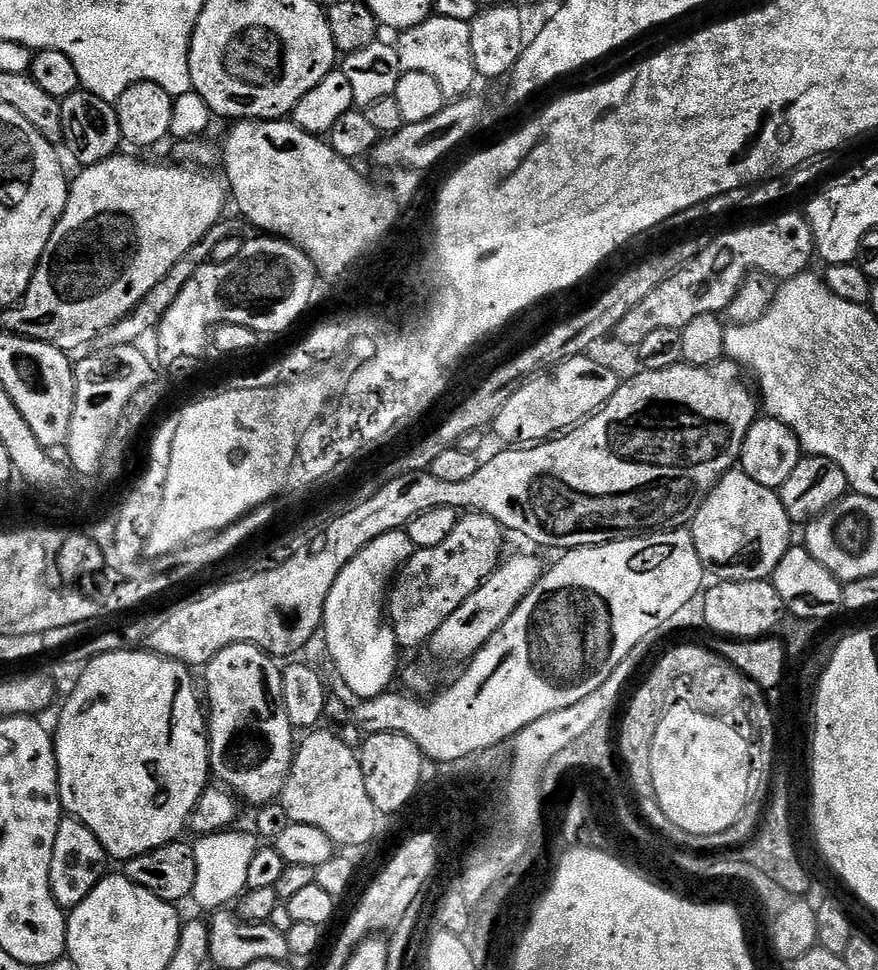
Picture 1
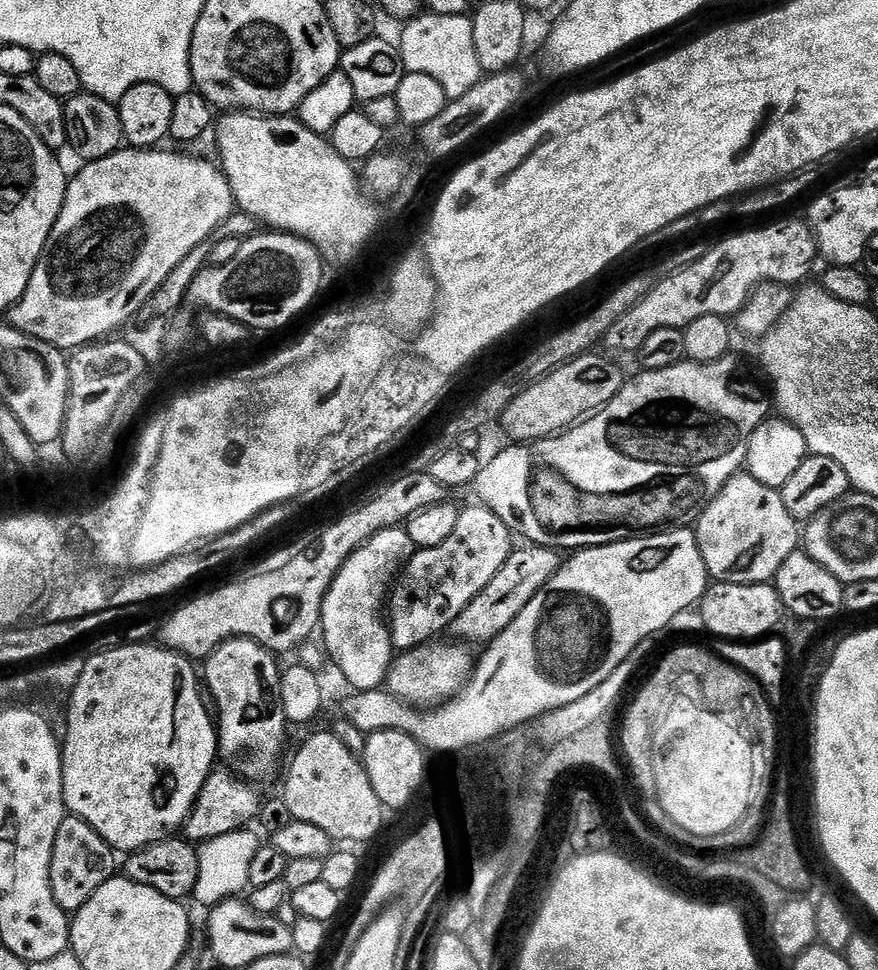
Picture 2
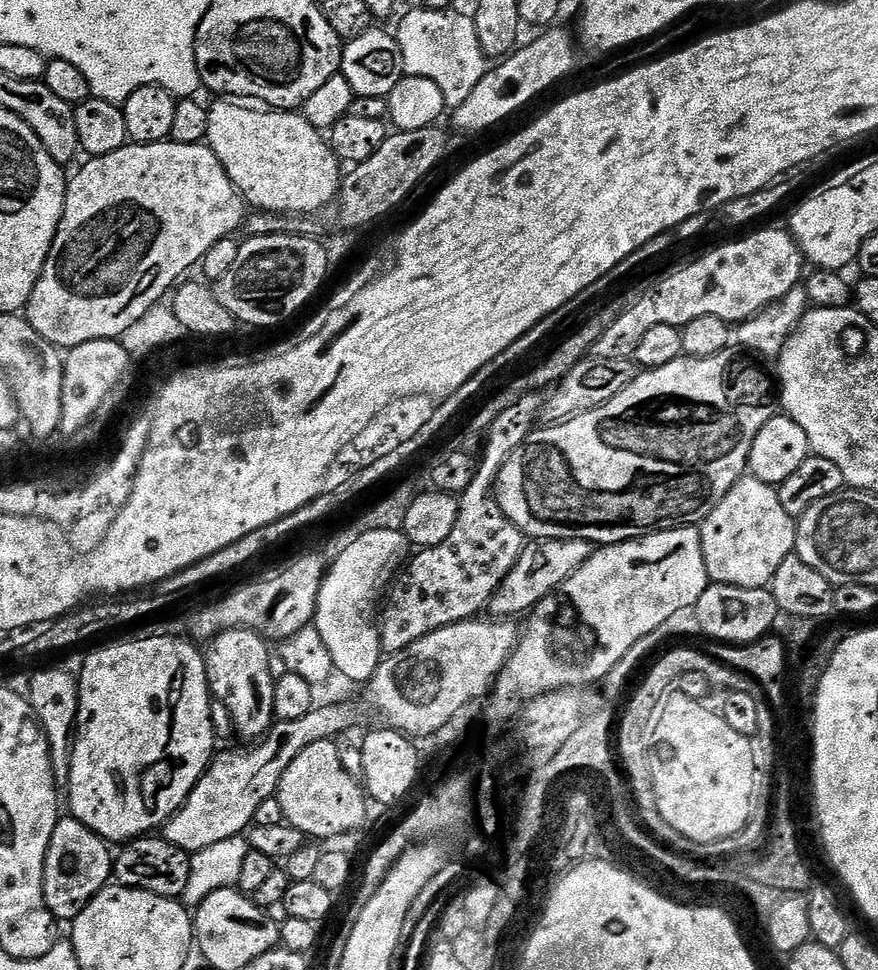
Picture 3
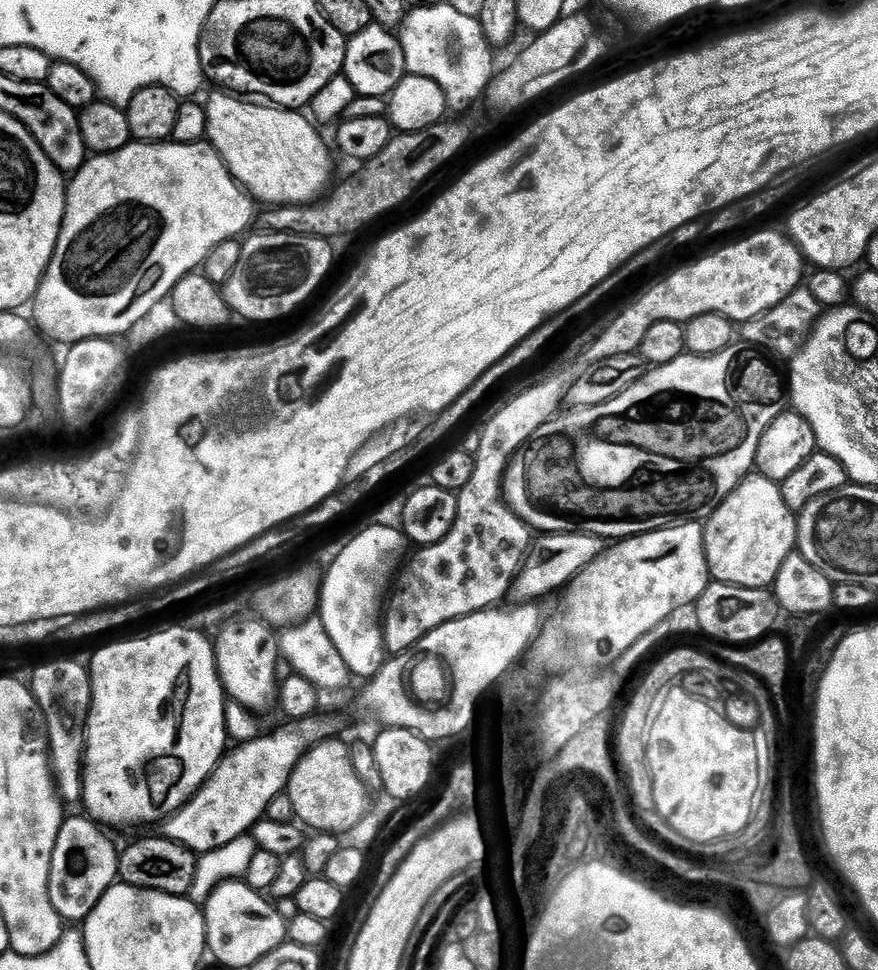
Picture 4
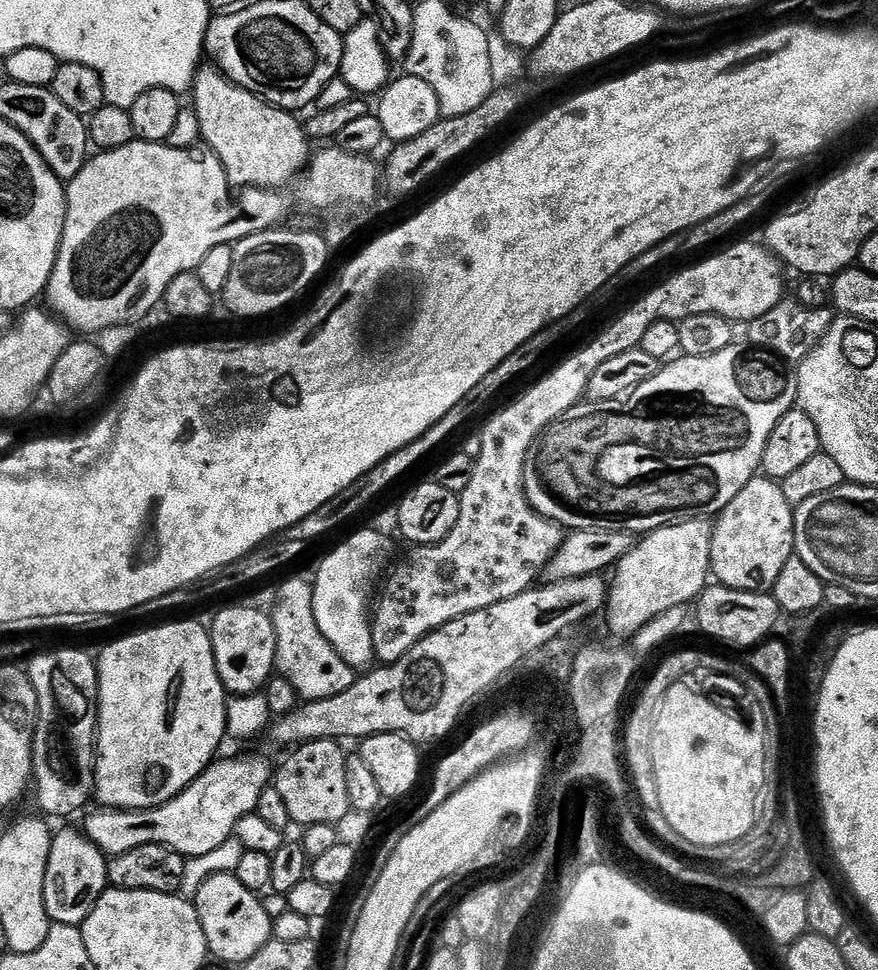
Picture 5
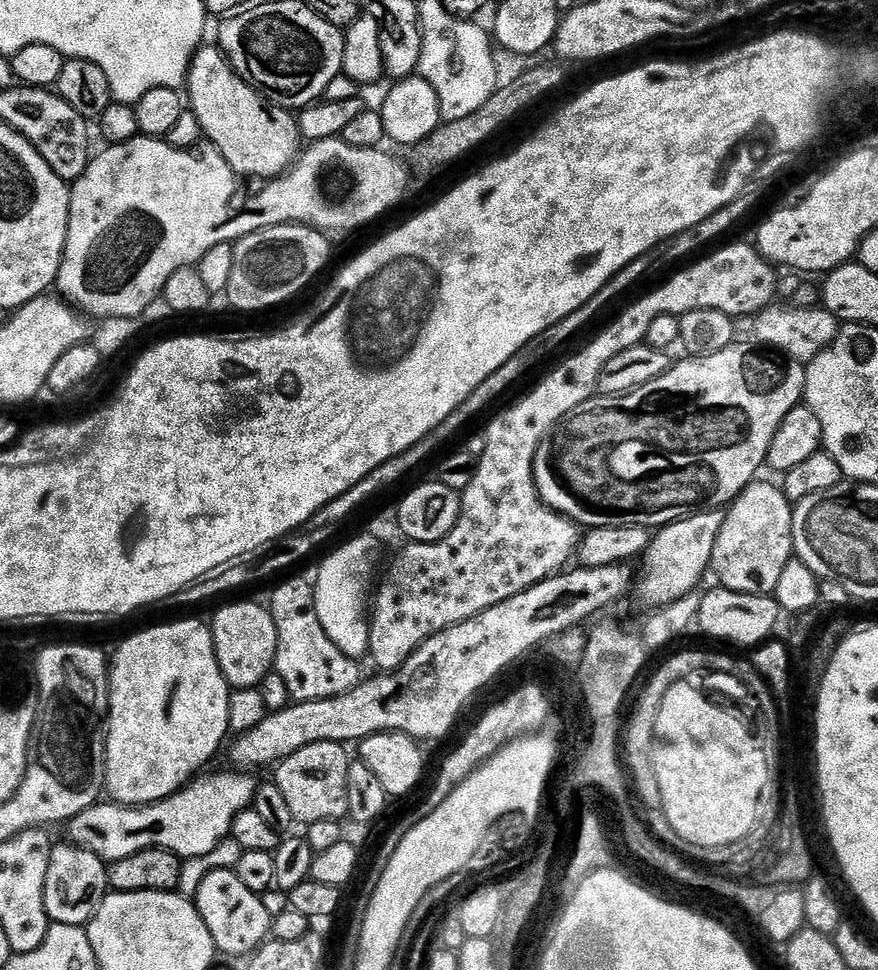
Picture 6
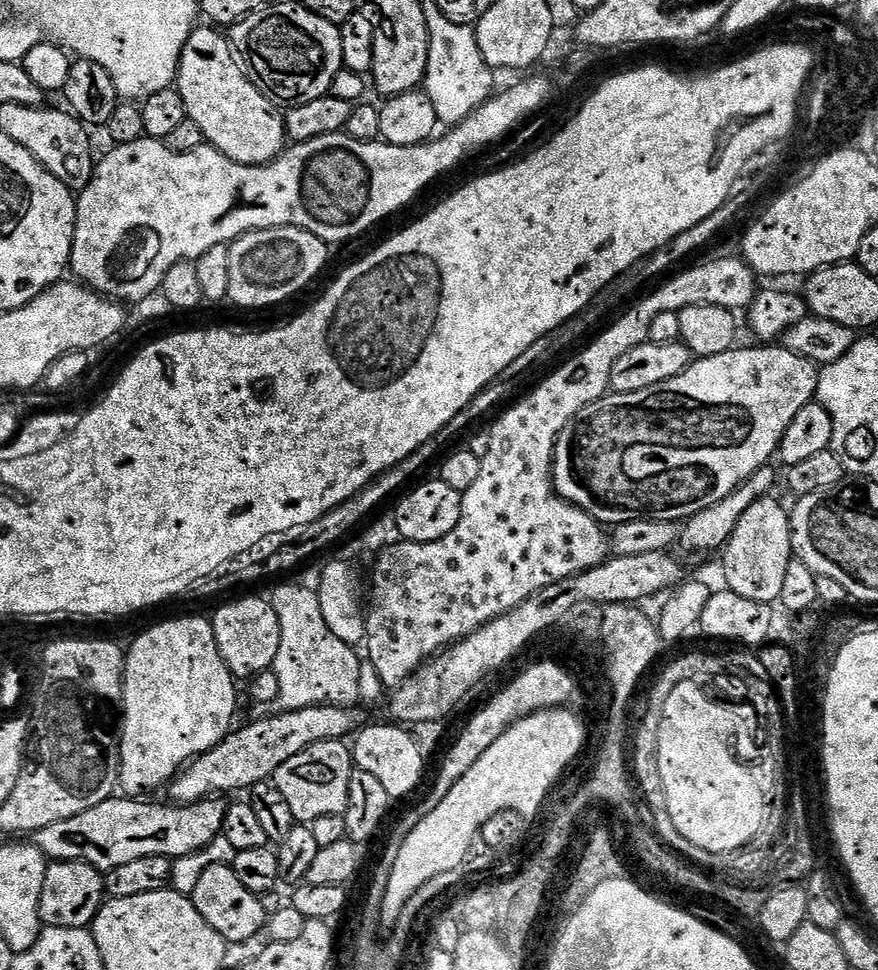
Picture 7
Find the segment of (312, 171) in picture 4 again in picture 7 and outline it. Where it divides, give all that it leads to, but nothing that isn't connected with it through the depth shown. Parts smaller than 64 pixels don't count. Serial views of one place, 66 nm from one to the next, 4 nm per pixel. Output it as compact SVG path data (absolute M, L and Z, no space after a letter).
M207 27L193 28L176 75L175 87L182 94L187 119L198 122L205 141L226 158L239 164L269 164L286 147L284 112L246 79L229 37L215 27Z

